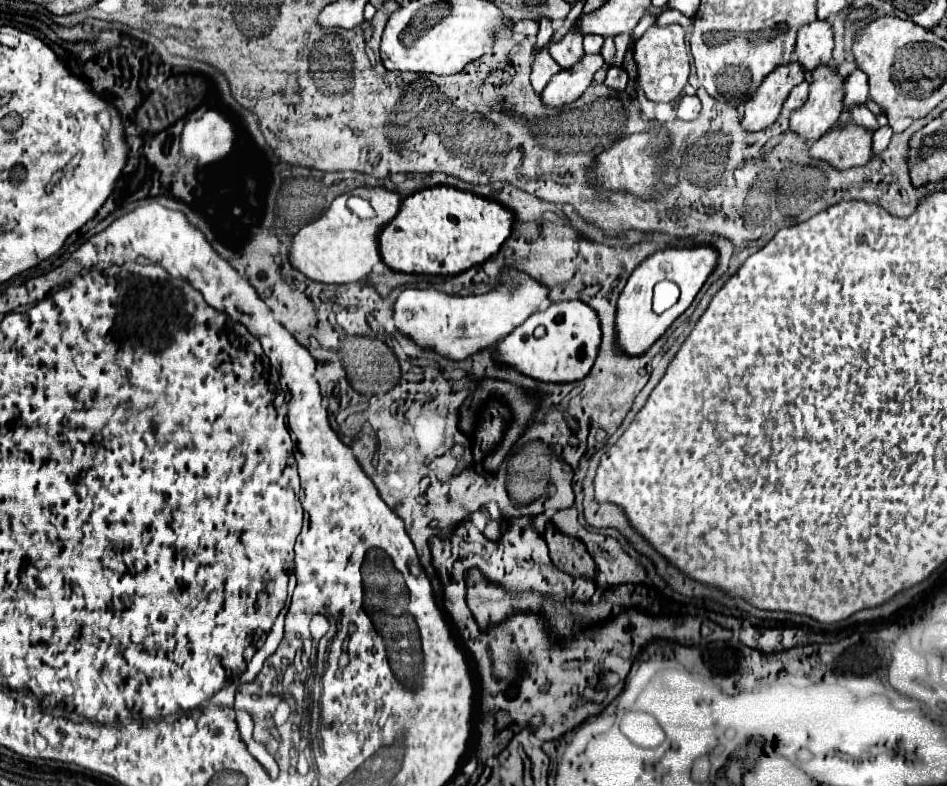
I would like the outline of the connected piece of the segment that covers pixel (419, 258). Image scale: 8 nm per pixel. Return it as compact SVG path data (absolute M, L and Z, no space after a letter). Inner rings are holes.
M430 186L402 202L400 214L380 238L380 256L386 266L398 272L454 276L496 256L510 238L514 222L516 214L498 200L452 186Z

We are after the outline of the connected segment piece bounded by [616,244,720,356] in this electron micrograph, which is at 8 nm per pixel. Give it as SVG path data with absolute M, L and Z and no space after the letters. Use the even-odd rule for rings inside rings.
M704 244L704 246L682 246L682 248L668 246L668 248L652 252L644 262L640 262L634 268L634 272L630 274L628 284L624 286L624 290L620 294L620 302L618 302L616 330L618 330L620 350L624 350L632 356L646 352L670 328L670 324L692 304L692 300L696 298L696 294L700 292L704 282L716 270L718 258L720 258L720 252L716 248L712 248L710 244ZM660 280L676 282L678 288L682 290L682 294L674 306L670 306L662 314L656 314L652 310L652 290Z

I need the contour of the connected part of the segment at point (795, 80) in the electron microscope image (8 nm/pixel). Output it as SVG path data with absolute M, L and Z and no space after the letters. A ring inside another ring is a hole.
M788 62L772 70L756 94L744 104L742 126L752 132L768 128L780 116L782 104L788 98L790 90L804 80L806 70L800 62Z

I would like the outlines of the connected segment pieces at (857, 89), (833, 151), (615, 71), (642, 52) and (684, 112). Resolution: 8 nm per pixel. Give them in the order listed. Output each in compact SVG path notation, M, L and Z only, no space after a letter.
M854 70L846 80L844 92L844 110L852 104L866 104L868 100L868 76L862 70Z
M846 122L844 126L836 124L822 138L812 142L810 156L812 158L822 158L822 160L830 162L832 166L836 166L840 170L852 168L852 166L864 166L870 160L870 156L872 156L872 130L868 130L864 126L858 126L854 122Z
M610 66L604 84L610 86L610 88L614 88L614 90L624 90L628 86L628 74L626 74L626 70L618 68L618 66Z
M680 24L670 26L650 26L642 38L634 44L634 60L638 66L638 80L648 100L672 102L680 96L690 74L690 56L684 42L684 28Z
M682 96L678 102L678 118L682 120L694 120L700 112L700 100L698 96Z

